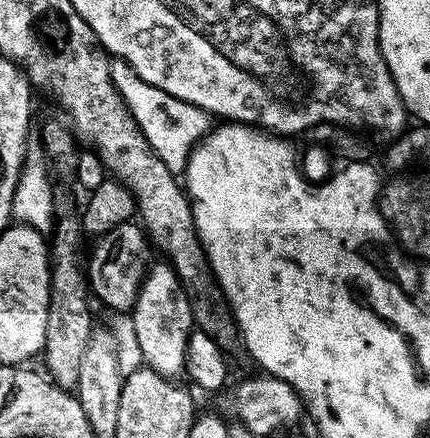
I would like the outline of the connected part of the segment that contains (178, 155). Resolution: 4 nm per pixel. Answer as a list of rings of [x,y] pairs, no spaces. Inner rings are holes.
[[[118,57],[111,59],[111,76],[115,82],[115,88],[121,93],[128,109],[131,110],[131,116],[135,118],[135,124],[141,129],[145,141],[149,141],[157,157],[165,161],[165,165],[174,175],[182,176],[192,147],[208,130],[208,112],[149,85],[149,81],[142,79],[125,60]]]

